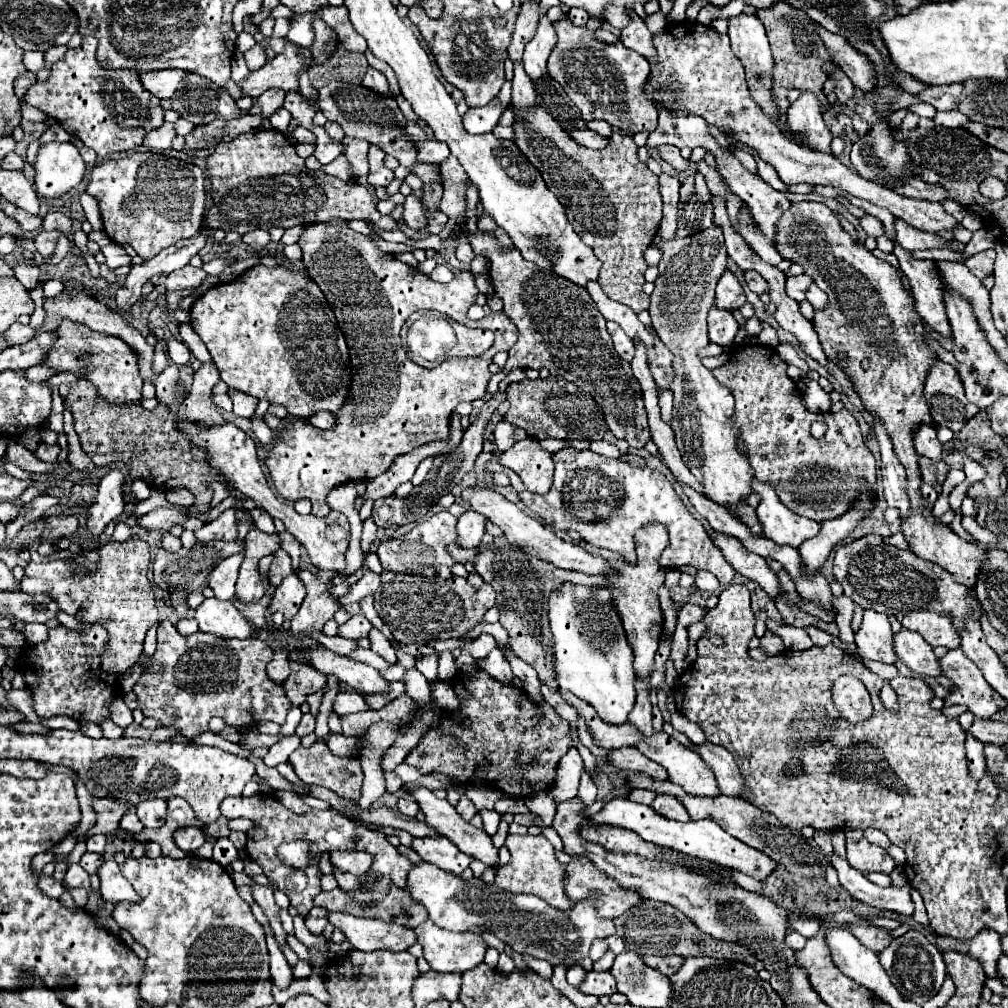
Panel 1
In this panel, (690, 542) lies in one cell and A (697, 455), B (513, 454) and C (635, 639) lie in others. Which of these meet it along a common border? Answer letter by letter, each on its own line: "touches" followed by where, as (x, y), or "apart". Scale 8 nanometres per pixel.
A: apart
B: touches (550, 484)
C: touches (660, 554)

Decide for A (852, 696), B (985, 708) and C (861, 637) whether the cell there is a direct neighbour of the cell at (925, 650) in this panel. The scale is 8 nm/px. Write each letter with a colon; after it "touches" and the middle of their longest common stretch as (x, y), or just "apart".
A: apart
B: touches (941, 666)
C: touches (893, 646)

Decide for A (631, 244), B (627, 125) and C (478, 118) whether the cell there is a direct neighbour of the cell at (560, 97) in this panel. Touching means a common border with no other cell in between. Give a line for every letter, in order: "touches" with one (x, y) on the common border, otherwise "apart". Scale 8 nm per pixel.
A: touches (554, 118)
B: touches (567, 96)
C: apart

